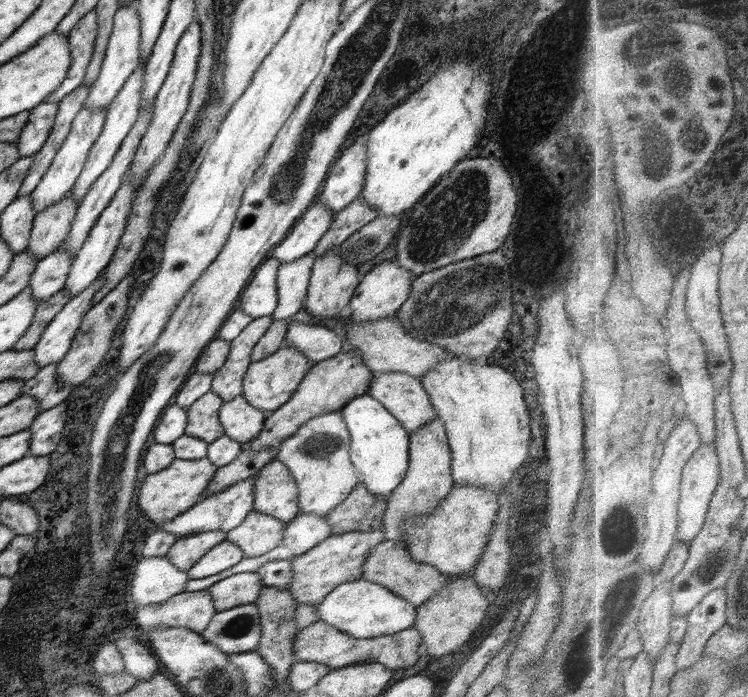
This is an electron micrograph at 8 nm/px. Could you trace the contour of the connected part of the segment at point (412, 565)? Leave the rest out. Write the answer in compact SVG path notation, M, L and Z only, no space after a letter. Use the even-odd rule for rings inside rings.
M384 540L377 545L362 565L361 578L391 590L415 607L423 605L449 583L449 576L440 573L434 566L415 562L402 541Z

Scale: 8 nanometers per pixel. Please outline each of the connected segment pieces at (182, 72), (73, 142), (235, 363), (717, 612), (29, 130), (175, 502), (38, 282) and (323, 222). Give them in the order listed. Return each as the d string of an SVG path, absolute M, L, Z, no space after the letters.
M194 21L190 24L190 27L184 32L184 36L182 36L178 42L169 75L164 84L160 87L158 94L155 96L154 116L152 117L146 134L144 134L142 141L140 141L140 147L138 147L138 151L136 151L130 169L128 170L129 181L133 185L140 186L140 184L142 184L154 162L166 151L168 144L170 144L172 140L172 136L174 136L174 132L176 132L175 130L178 123L182 120L188 108L201 53L201 35L200 24L198 24L198 21Z
M82 109L73 120L71 131L64 140L62 147L56 153L50 168L38 183L38 186L31 192L30 196L35 208L35 214L44 210L46 207L52 206L55 202L61 201L65 194L72 190L74 183L82 172L84 163L88 158L90 149L96 143L96 139L100 137L105 123L106 109Z
M271 316L253 319L250 324L230 341L226 362L213 373L211 391L224 401L231 401L243 393L243 378L251 363L251 352L273 323Z
M727 587L717 588L689 614L689 630L683 648L679 654L679 672L694 666L704 655L707 654L709 641L728 625L729 621L729 592Z
M41 102L30 110L30 116L22 133L18 135L16 148L22 157L32 157L40 151L52 130L59 102Z
M207 456L200 460L175 458L164 470L156 471L154 474L146 473L146 478L137 490L136 504L144 516L159 526L193 508L200 501L200 496L206 492L206 486L214 478L216 471L217 466L214 466Z
M59 247L52 254L46 255L44 258L38 260L36 268L30 277L30 281L28 281L28 287L26 287L32 291L33 299L40 302L41 300L54 296L56 292L63 290L72 263L73 258L62 247Z
M316 200L272 250L272 256L284 263L298 260L313 252L322 236L329 230L334 216L327 206Z

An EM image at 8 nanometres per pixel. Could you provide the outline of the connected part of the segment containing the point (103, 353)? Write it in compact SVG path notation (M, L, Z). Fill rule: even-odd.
M131 274L126 275L123 279L114 290L110 290L98 304L95 304L86 313L78 332L73 336L70 350L58 362L57 377L59 381L69 384L71 388L86 382L94 370L103 366L107 362L106 358L109 358L107 352L110 350L112 337L116 334L116 328L124 323L126 312L128 312L129 292L132 291L132 285L136 282L136 278Z

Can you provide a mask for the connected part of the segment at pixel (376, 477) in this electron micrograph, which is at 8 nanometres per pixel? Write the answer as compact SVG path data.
M368 393L353 398L347 402L340 410L342 418L346 423L350 435L350 458L352 464L357 468L360 474L360 483L372 496L387 499L398 484L404 480L405 470L409 463L409 436L404 427L396 420L393 414L390 414L380 402Z

